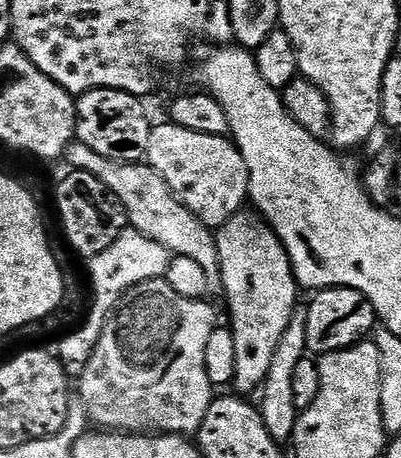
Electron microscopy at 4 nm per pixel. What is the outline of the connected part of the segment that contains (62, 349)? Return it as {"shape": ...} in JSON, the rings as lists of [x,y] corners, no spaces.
{"shape":[[[127,227],[99,255],[95,255],[89,262],[89,277],[93,280],[93,306],[89,309],[89,318],[85,326],[78,333],[69,333],[61,341],[61,346],[55,349],[56,356],[65,368],[70,378],[79,379],[99,343],[99,335],[105,329],[105,323],[113,316],[115,310],[122,304],[123,298],[129,290],[136,285],[142,285],[144,281],[162,280],[169,266],[171,254],[168,249],[147,239],[138,229]]]}

